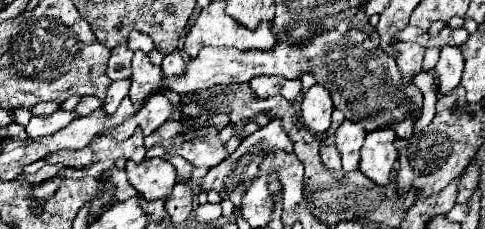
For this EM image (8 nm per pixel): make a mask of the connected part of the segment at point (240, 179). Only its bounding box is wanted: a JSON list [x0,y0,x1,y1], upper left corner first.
[201,118,293,206]

